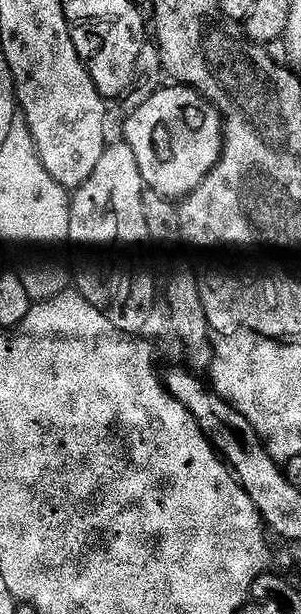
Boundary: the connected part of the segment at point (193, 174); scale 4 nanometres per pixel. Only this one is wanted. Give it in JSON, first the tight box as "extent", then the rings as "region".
{"extent":[122,86,224,198],"region":[[[171,86],[175,88],[163,88],[160,92],[155,92],[148,98],[144,104],[139,104],[131,112],[131,117],[123,124],[122,139],[133,150],[133,158],[137,158],[137,166],[143,175],[143,183],[150,191],[160,192],[162,196],[169,196],[172,198],[182,198],[190,192],[196,184],[198,184],[204,176],[211,171],[211,168],[219,160],[219,155],[223,152],[223,122],[224,117],[221,115],[218,108],[206,99],[202,92],[196,88],[188,88],[186,86]]]}

